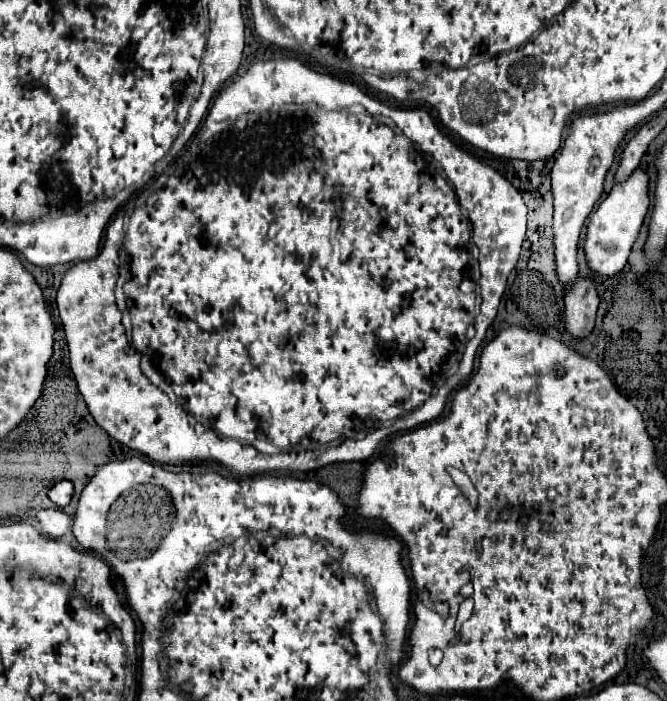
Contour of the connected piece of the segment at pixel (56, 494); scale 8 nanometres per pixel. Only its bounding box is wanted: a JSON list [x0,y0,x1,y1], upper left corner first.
[48,479,74,507]

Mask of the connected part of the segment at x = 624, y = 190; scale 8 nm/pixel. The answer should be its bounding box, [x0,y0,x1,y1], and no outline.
[584,165,650,275]

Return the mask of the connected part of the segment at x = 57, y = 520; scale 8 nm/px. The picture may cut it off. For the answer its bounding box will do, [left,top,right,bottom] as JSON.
[38,509,72,539]

